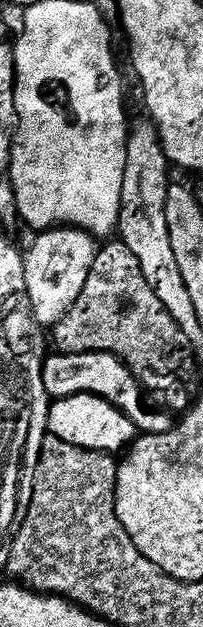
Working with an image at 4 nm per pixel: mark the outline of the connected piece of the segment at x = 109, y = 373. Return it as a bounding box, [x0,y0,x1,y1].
[42,352,175,436]

